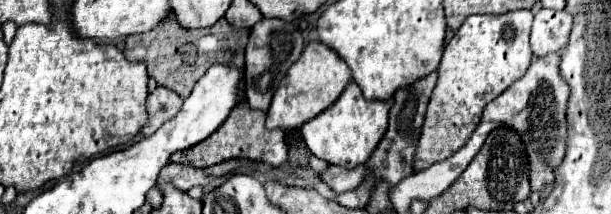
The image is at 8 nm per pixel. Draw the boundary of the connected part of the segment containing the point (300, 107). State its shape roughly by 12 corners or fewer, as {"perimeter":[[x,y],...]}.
{"perimeter":[[322,41],[288,69],[266,127],[298,129],[352,73]]}

